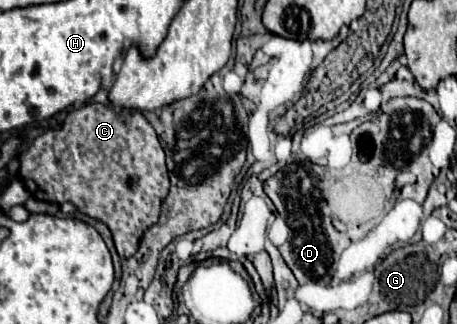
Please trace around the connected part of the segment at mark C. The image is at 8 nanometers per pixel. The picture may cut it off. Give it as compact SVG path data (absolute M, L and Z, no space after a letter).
M87 104L79 110L69 112L61 130L49 130L37 136L19 154L19 158L19 178L25 184L27 192L31 192L37 200L45 202L73 202L79 208L79 212L95 210L95 214L99 214L99 220L109 226L115 240L115 248L121 258L129 258L135 254L143 230L157 222L161 200L169 192L169 176L165 168L163 146L159 144L159 138L151 124L139 112L115 110L103 104Z

